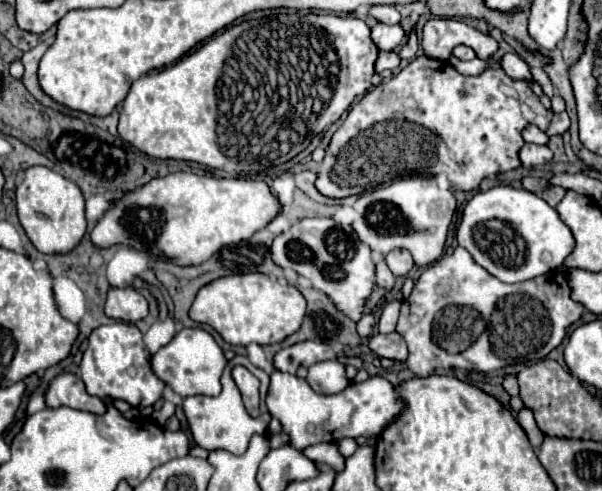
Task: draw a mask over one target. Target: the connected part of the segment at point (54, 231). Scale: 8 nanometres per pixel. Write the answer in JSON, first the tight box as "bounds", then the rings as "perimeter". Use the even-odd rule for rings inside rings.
{"bounds":[16,166,86,254],"perimeter":[[[32,166],[26,170],[22,184],[16,188],[16,206],[22,228],[42,254],[68,254],[86,234],[84,196],[80,188],[46,166]]]}

